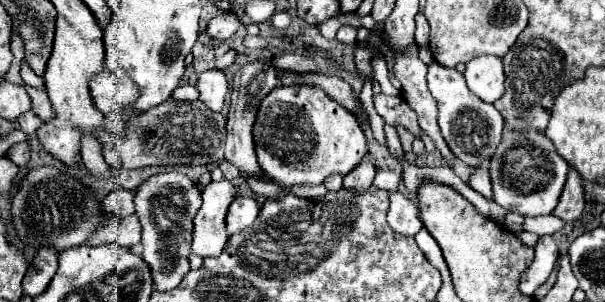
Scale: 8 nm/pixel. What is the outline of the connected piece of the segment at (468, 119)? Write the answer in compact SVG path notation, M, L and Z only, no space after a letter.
M432 62L428 66L426 78L432 96L438 100L438 124L450 150L456 154L458 160L468 166L488 166L504 130L504 120L500 112L492 104L486 104L470 92L464 76L456 68L444 68L438 62Z

